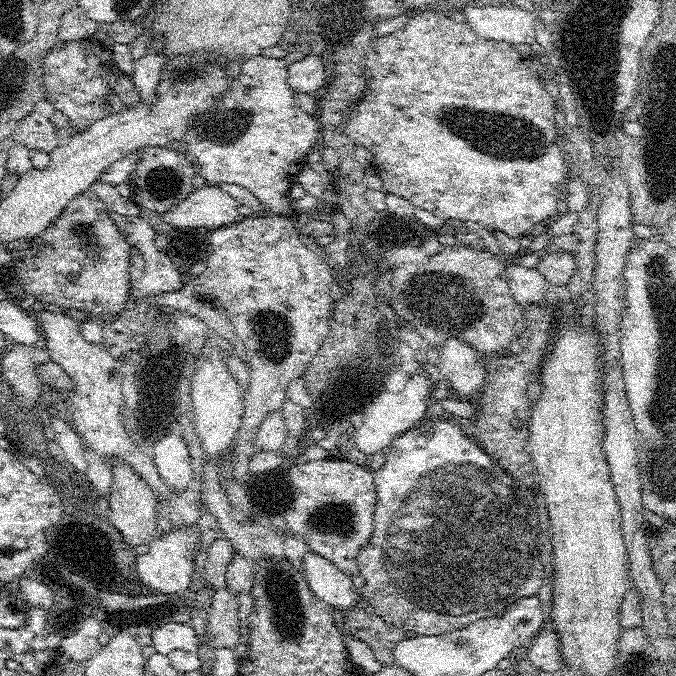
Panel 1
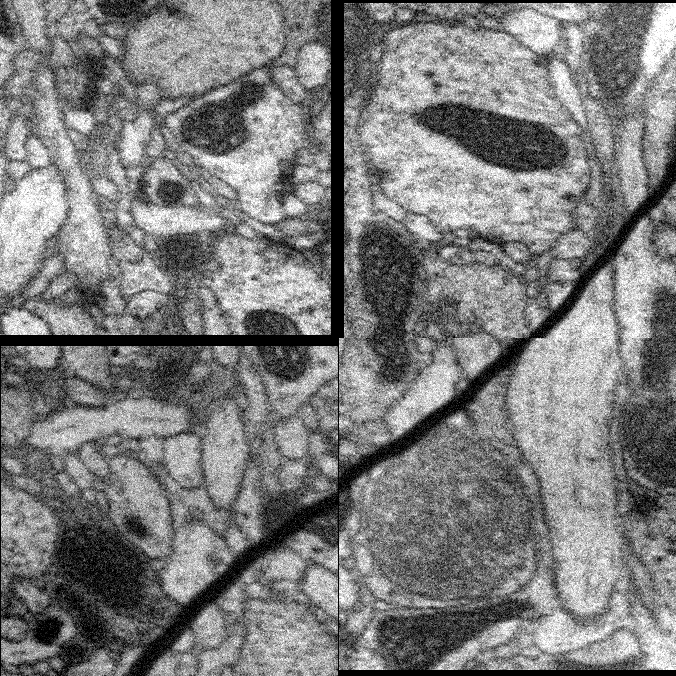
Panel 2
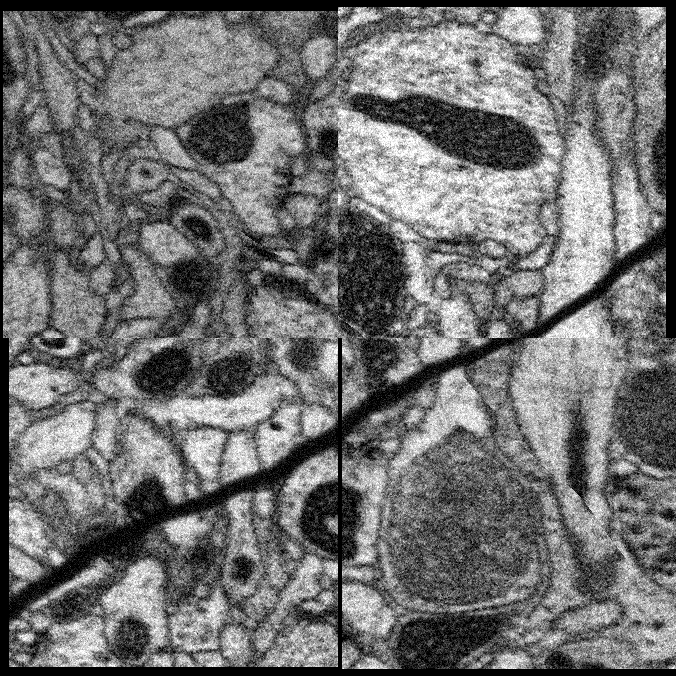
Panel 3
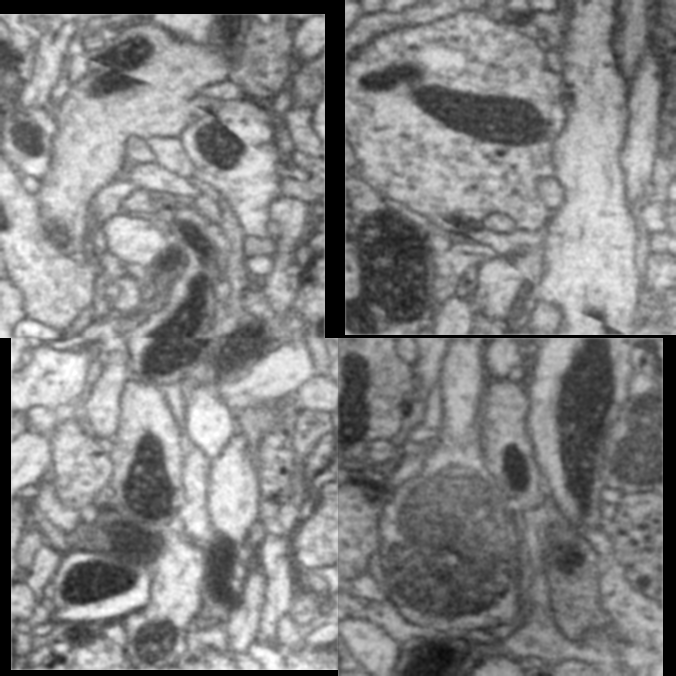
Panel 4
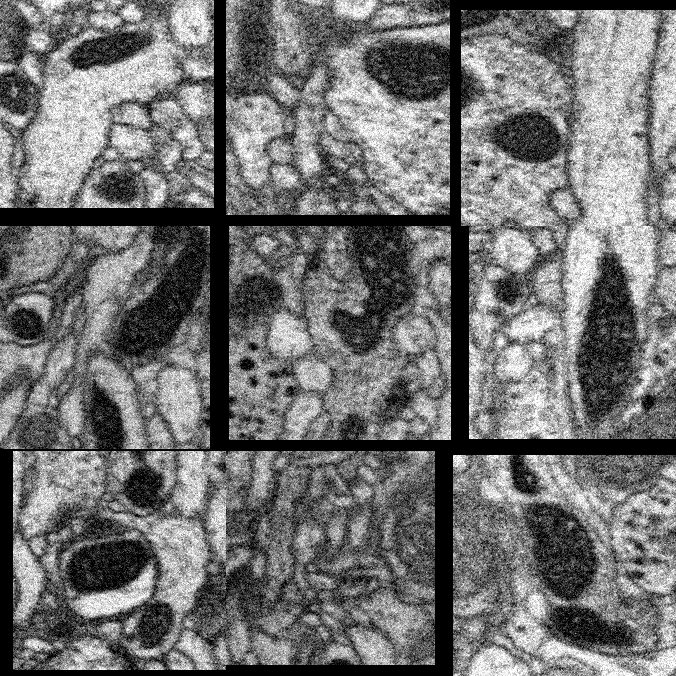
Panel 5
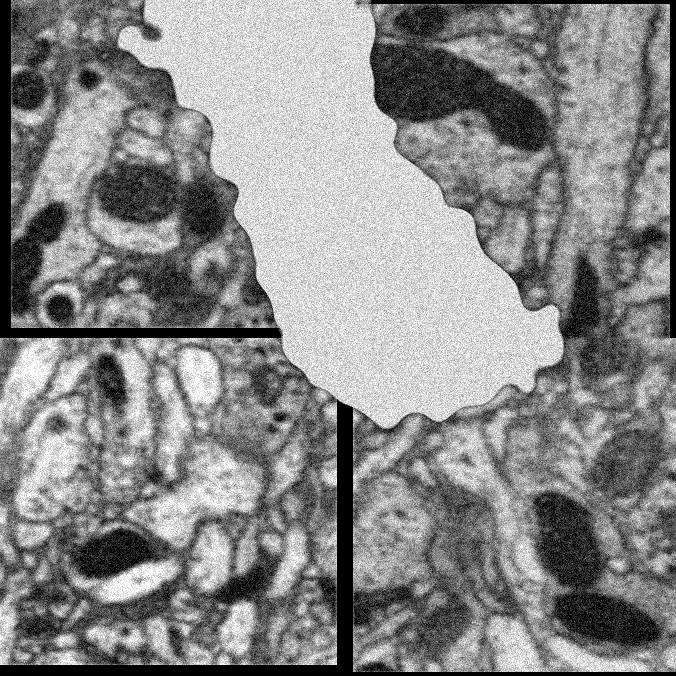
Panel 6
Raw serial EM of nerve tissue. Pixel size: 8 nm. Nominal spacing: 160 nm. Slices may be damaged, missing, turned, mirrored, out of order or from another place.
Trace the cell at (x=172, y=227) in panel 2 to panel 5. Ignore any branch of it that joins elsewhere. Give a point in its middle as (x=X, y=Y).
(x=112, y=200)

